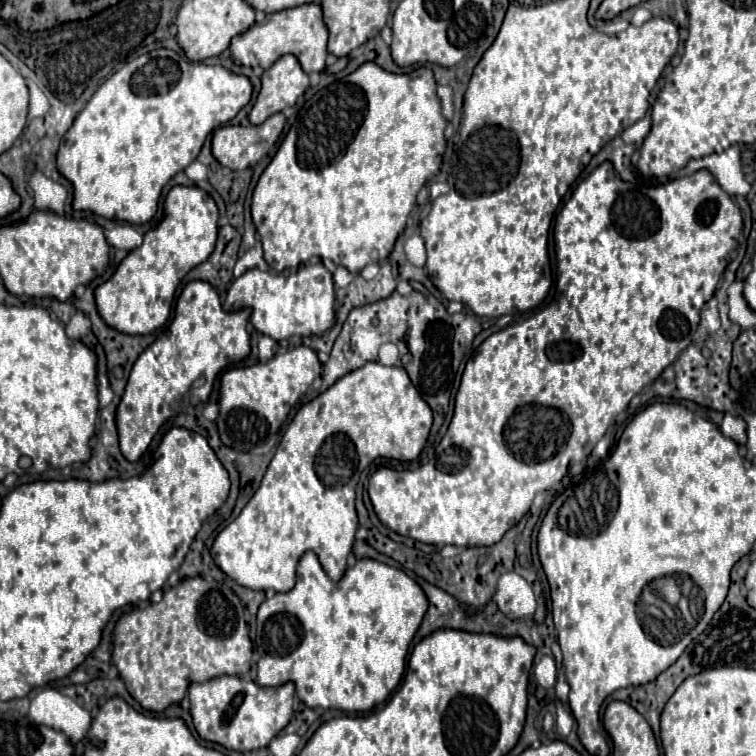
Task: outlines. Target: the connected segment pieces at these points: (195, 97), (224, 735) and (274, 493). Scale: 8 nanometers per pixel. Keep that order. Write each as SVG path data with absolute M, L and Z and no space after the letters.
M152 50L114 72L74 118L58 150L58 172L74 186L74 210L90 210L108 220L130 224L148 222L158 210L164 184L192 160L196 160L206 136L232 120L250 102L252 84L246 76L232 74L224 66L188 62L174 50Z
M218 676L202 684L190 684L190 712L200 738L222 744L228 750L248 752L270 744L286 728L294 712L294 684L286 682L276 688L258 686L238 676Z
M366 362L358 370L344 374L326 392L306 402L288 424L260 488L242 508L240 516L216 536L210 548L216 566L240 586L252 590L272 588L274 592L288 592L294 588L294 574L300 556L312 550L318 554L326 574L332 580L340 580L346 570L346 558L352 552L354 534L358 528L354 498L360 472L376 458L418 458L428 440L430 426L432 410L422 400L402 366Z

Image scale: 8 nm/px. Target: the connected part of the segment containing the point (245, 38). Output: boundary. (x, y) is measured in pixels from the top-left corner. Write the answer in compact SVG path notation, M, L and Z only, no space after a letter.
M302 4L296 8L266 14L246 32L232 38L228 50L234 64L240 64L240 66L260 66L266 70L280 56L294 54L300 60L304 72L320 72L324 70L326 56L328 56L326 40L328 40L328 30L322 20L322 8L318 4Z

